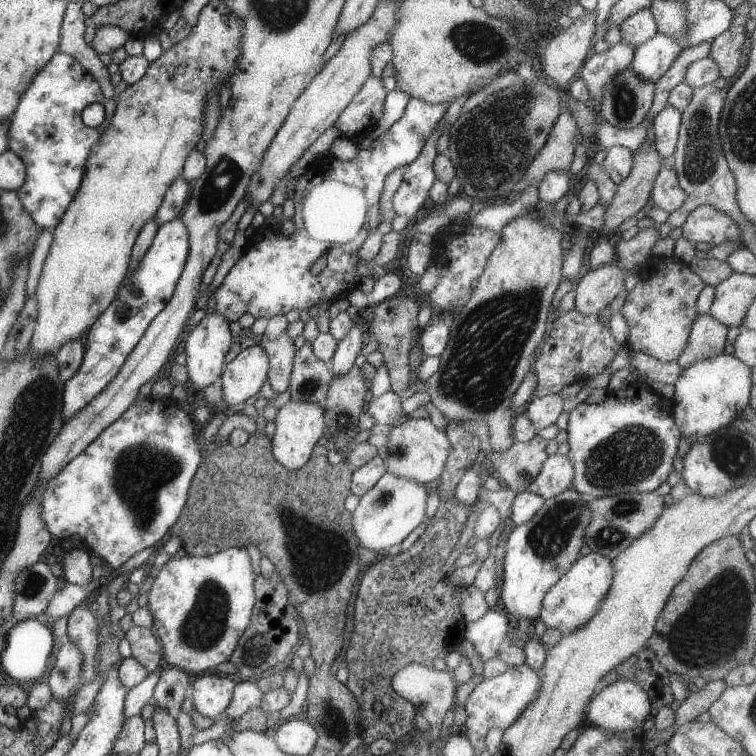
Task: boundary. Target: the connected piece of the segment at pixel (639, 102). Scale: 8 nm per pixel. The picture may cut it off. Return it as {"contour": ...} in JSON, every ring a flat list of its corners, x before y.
{"contour":[[629,66,602,87,597,114,616,128,634,128,650,110,655,88,655,83,638,76]]}

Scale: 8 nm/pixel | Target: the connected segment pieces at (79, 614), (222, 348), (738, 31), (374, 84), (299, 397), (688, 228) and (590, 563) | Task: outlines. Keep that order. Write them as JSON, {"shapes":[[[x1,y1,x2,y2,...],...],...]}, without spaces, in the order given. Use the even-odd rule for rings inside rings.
{"shapes":[[[89,601,79,604,68,615,67,620,67,636,72,642,75,642,84,657,80,686,85,681,91,681,97,674,94,668,94,654,98,642,97,622,88,606]],[[207,313,201,322,188,334,184,344,185,371,188,379,187,386,194,392,203,391,212,384,223,371,223,360,231,343,231,334,227,323,222,315]],[[744,1,732,10,732,22,729,28,709,44,708,56,717,64,719,77,732,78,739,68,741,49,748,35,745,25,751,6,753,5]],[[370,74,333,122,337,138,358,141,373,131,383,117,383,104,387,94,382,78]],[[309,340,297,348,291,364,288,389,290,400,322,405,332,374,312,352]],[[710,205,697,206,681,226,682,238,689,243,720,245,741,243,742,229,727,214]],[[596,553,581,555,543,596,538,620,545,627,556,628,561,634,571,633,595,615,609,589,612,578,610,561]]]}

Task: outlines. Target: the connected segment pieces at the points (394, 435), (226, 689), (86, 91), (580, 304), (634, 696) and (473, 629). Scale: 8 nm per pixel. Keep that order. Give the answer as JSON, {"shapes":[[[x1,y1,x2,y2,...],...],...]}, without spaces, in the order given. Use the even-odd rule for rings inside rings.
{"shapes":[[[429,419,407,420,392,427,386,435,382,450,382,464,386,474,424,485,437,479,448,456,448,441,443,432,431,424]],[[212,670,193,677,188,693,193,700,193,709,200,716,219,719,232,698,235,681,232,676,216,676]],[[56,52,49,59,49,62,33,76,27,90,23,92,17,108,7,120,10,126,8,130,9,142,6,149,16,154,25,167,25,180,17,188,16,193,19,202,40,230,57,226,61,216,67,210,71,198,79,190,79,182,83,180,87,154,99,134,109,126,115,104,116,102,112,98,103,96,99,84,95,82,95,78,90,72,83,70,77,60,62,52],[91,102,99,102,105,108,105,120,95,128,85,128,81,124,81,111]],[[615,264,599,265,587,270,575,284,575,310,580,314,599,313,609,305,615,294,623,288,623,272]],[[628,679,612,680,588,702,587,720,611,731,639,731,649,713,650,701,642,686]],[[499,606,489,608,488,612,477,621,465,624,463,639,473,645,481,663,494,658,506,638,509,622]]]}

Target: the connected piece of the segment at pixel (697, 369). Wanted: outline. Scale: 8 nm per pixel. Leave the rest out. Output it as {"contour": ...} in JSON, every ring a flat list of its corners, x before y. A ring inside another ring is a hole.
{"contour":[[723,350,717,355,695,360,681,369,673,384,675,389,671,397,671,419,679,433,691,442,717,431,722,425,729,426,748,404,750,370,734,355,725,354]]}

